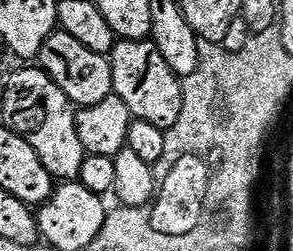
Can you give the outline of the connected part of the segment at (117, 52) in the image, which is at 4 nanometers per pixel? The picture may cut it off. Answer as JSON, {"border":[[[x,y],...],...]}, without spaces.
{"border":[[[122,39],[113,46],[109,64],[113,74],[113,94],[121,98],[123,105],[127,105],[134,119],[148,121],[165,132],[170,131],[175,121],[179,121],[179,113],[183,109],[182,80],[178,79],[171,65],[167,65],[163,53],[159,53],[157,46],[149,39]]]}

